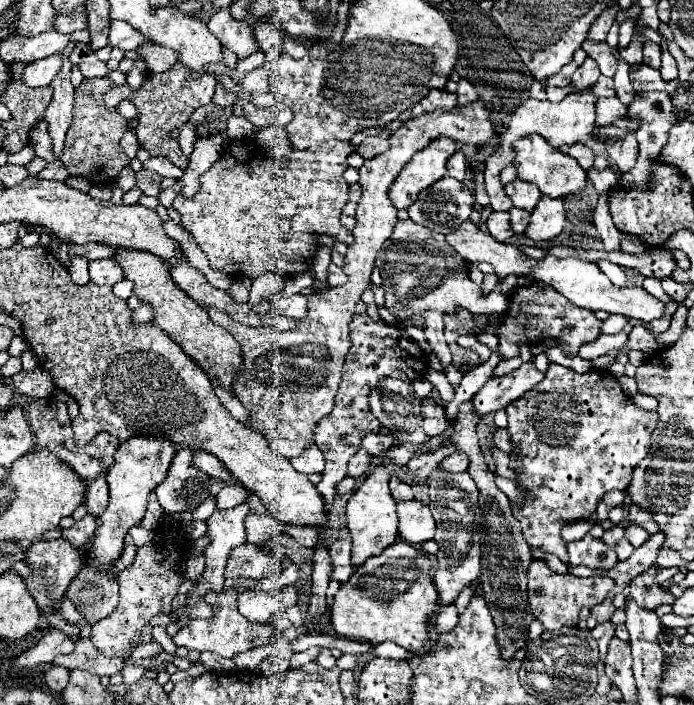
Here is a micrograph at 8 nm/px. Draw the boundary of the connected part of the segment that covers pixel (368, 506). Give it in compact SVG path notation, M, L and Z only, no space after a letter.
M383 465L377 467L375 473L371 473L347 501L347 529L353 543L353 551L351 551L353 567L361 567L369 557L383 553L385 547L395 543L397 511L395 511L395 501L389 493L389 471Z

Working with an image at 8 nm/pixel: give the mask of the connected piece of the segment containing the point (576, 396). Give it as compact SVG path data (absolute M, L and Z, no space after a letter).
M549 363L545 379L529 393L513 401L513 405L509 405L505 411L509 417L509 433L513 435L513 449L517 449L511 459L519 459L523 463L523 469L517 475L521 487L529 491L529 495L525 495L525 491L519 487L525 497L525 505L521 509L513 507L513 515L521 523L523 537L531 547L545 549L567 563L567 543L561 537L561 527L587 519L597 509L597 503L605 493L615 489L625 491L629 487L633 469L649 453L651 431L657 425L657 413L639 409L631 397L623 393L613 375L603 371L575 373L557 363Z

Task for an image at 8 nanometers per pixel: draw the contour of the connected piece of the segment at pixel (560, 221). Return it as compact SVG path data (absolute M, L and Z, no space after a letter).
M541 197L541 201L537 203L535 211L531 213L531 223L525 231L525 235L529 239L533 239L535 243L541 241L551 241L555 239L563 227L565 227L565 203L563 199L551 199L551 197Z

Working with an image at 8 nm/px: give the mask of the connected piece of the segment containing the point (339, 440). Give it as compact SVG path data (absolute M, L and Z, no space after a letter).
M355 313L349 327L351 327L351 349L343 365L339 391L335 395L335 407L327 417L323 417L321 423L317 423L315 429L315 445L321 449L325 457L323 479L317 485L317 491L321 493L321 497L325 497L325 509L331 509L333 499L337 497L335 487L343 477L347 477L347 463L361 447L361 439L367 433L381 431L381 421L371 413L367 401L371 389L377 387L379 381L385 377L395 377L413 383L417 379L423 379L429 367L427 355L411 339L411 335L407 335L407 331L401 325L375 323L367 313Z

